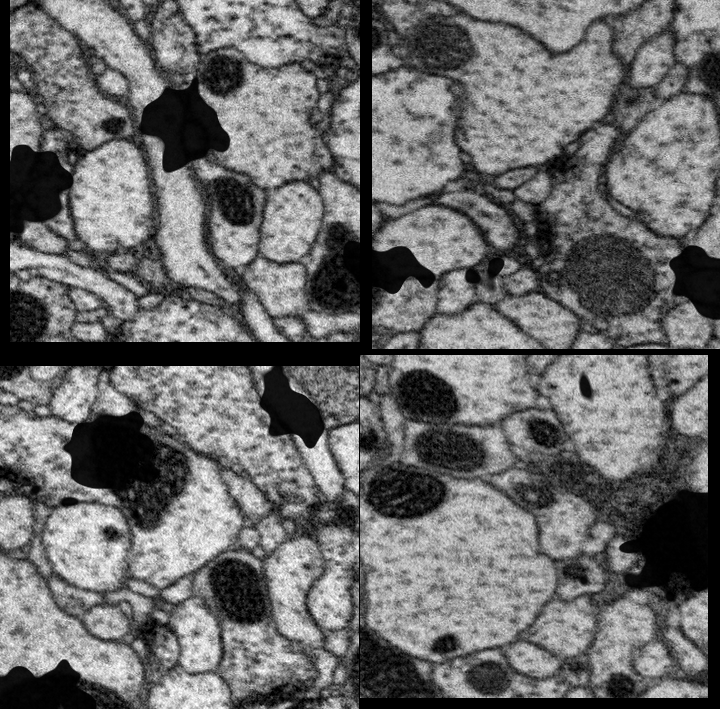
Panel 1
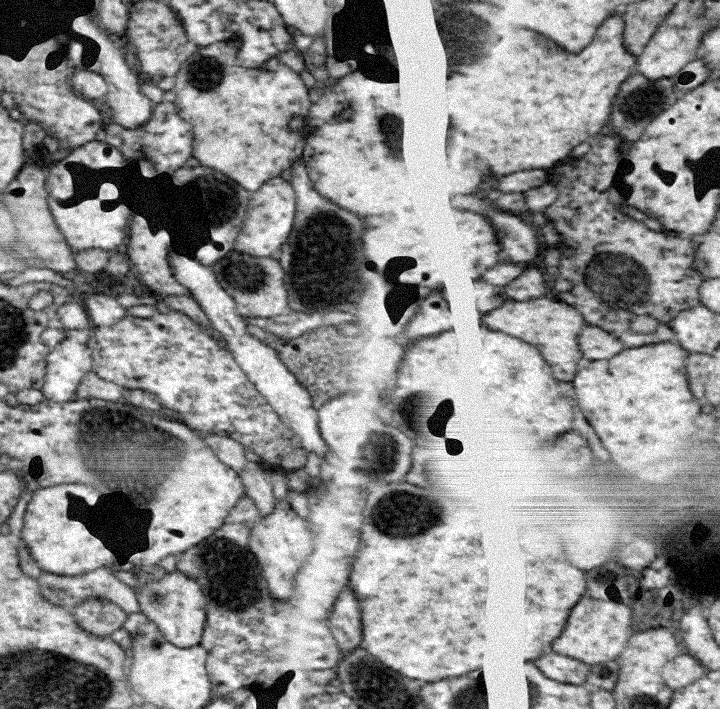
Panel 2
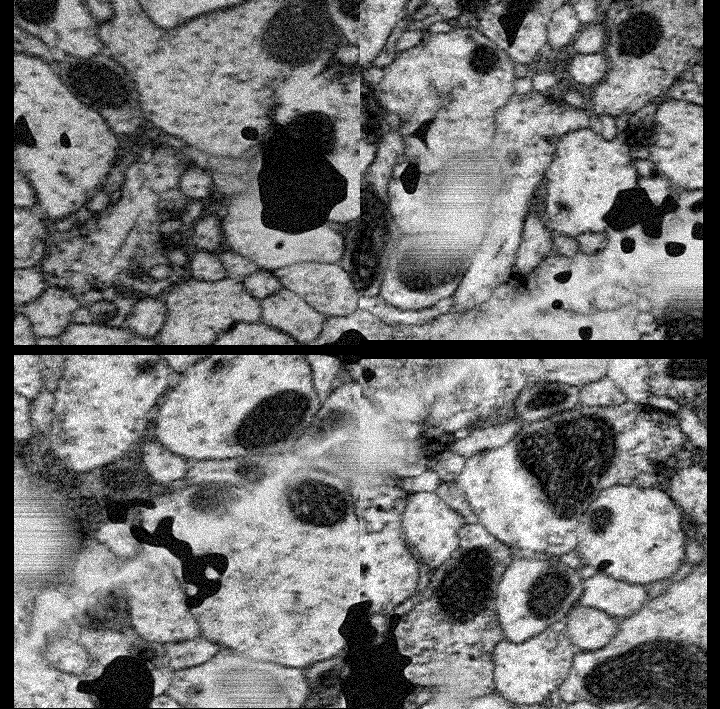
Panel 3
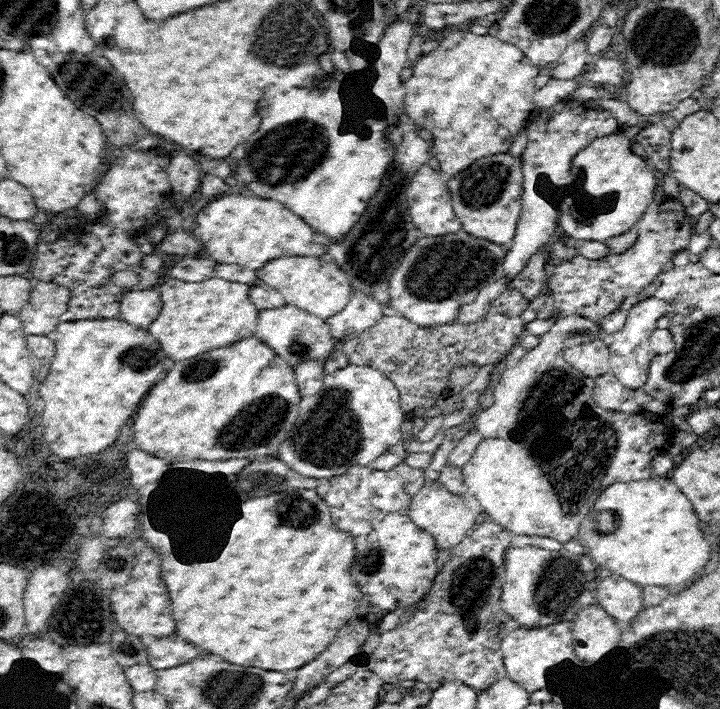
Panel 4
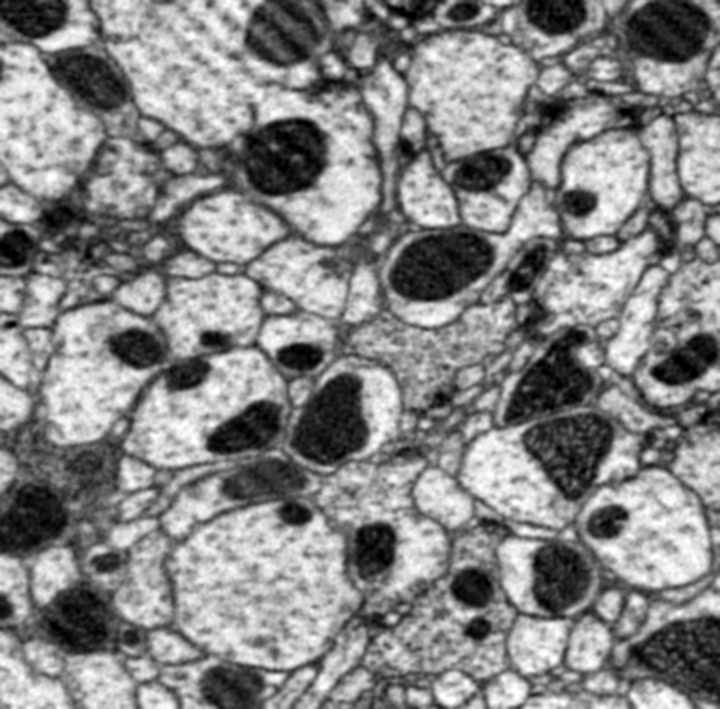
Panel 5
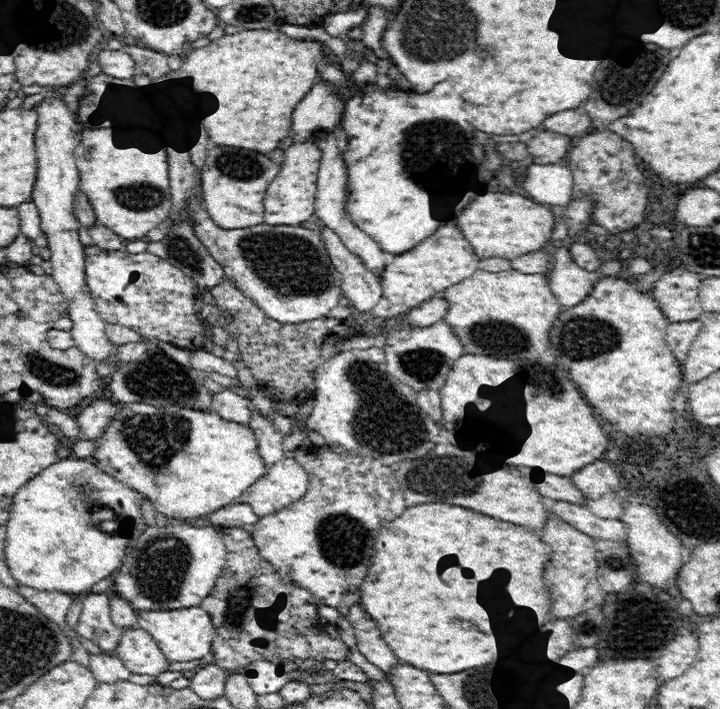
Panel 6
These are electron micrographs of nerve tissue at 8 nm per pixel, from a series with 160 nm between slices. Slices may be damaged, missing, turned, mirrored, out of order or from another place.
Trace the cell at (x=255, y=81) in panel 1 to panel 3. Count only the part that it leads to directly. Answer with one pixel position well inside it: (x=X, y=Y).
(x=448, y=89)

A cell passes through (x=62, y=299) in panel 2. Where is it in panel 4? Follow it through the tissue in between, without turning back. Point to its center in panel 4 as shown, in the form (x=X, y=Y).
(x=710, y=318)

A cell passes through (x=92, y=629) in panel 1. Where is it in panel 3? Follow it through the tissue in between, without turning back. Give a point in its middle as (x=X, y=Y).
(x=590, y=628)

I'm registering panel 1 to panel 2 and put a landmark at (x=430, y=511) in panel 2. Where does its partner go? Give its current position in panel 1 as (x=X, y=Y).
(x=430, y=491)

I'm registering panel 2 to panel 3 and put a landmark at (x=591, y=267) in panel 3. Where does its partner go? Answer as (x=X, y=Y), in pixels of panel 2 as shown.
(x=91, y=271)

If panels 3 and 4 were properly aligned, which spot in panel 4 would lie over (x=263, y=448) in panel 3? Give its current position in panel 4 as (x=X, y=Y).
(x=255, y=445)

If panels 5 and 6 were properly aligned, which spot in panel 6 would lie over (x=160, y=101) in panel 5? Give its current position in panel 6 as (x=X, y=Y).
(x=559, y=101)

